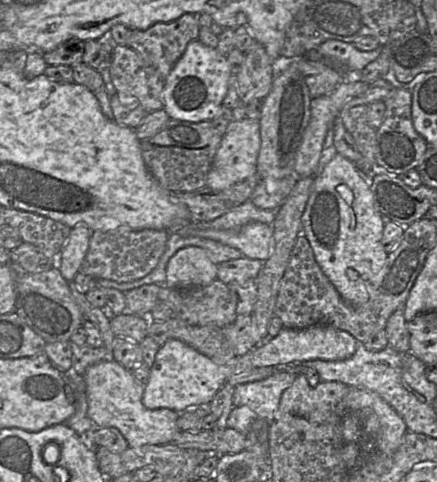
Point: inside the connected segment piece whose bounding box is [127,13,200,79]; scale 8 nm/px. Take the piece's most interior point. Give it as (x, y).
(161, 45)

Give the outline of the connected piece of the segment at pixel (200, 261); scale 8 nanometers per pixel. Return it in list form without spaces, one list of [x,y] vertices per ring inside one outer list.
[[[197,246],[178,250],[167,266],[166,282],[169,288],[190,288],[209,285],[217,279],[218,265],[214,264],[207,252]]]

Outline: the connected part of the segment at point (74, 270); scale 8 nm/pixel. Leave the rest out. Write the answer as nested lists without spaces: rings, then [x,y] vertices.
[[[87,226],[71,228],[70,236],[61,249],[61,266],[59,269],[67,281],[72,281],[81,270],[93,232]]]

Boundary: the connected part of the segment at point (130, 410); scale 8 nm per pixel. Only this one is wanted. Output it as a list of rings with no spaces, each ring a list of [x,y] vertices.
[[[104,360],[90,366],[84,374],[84,380],[89,418],[99,427],[117,428],[126,438],[129,447],[168,444],[179,432],[178,413],[170,409],[147,409],[142,403],[145,387],[115,360]]]

